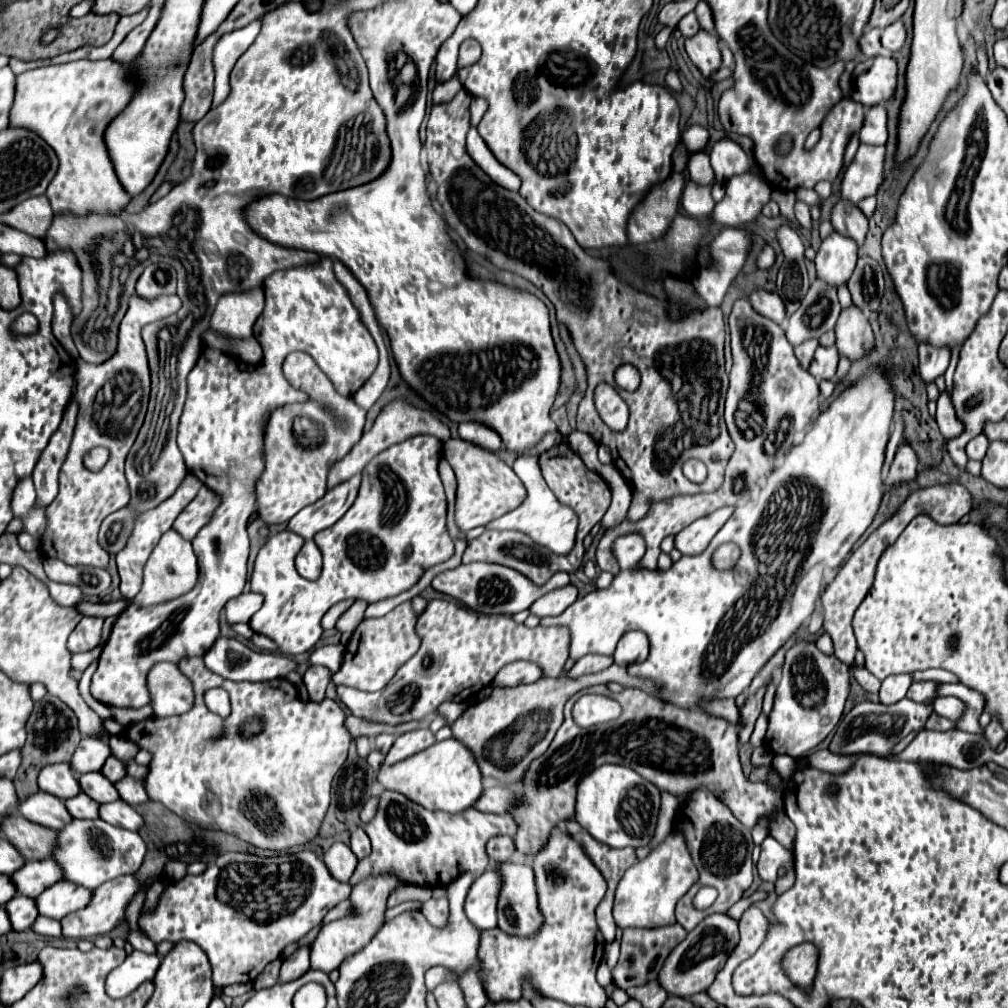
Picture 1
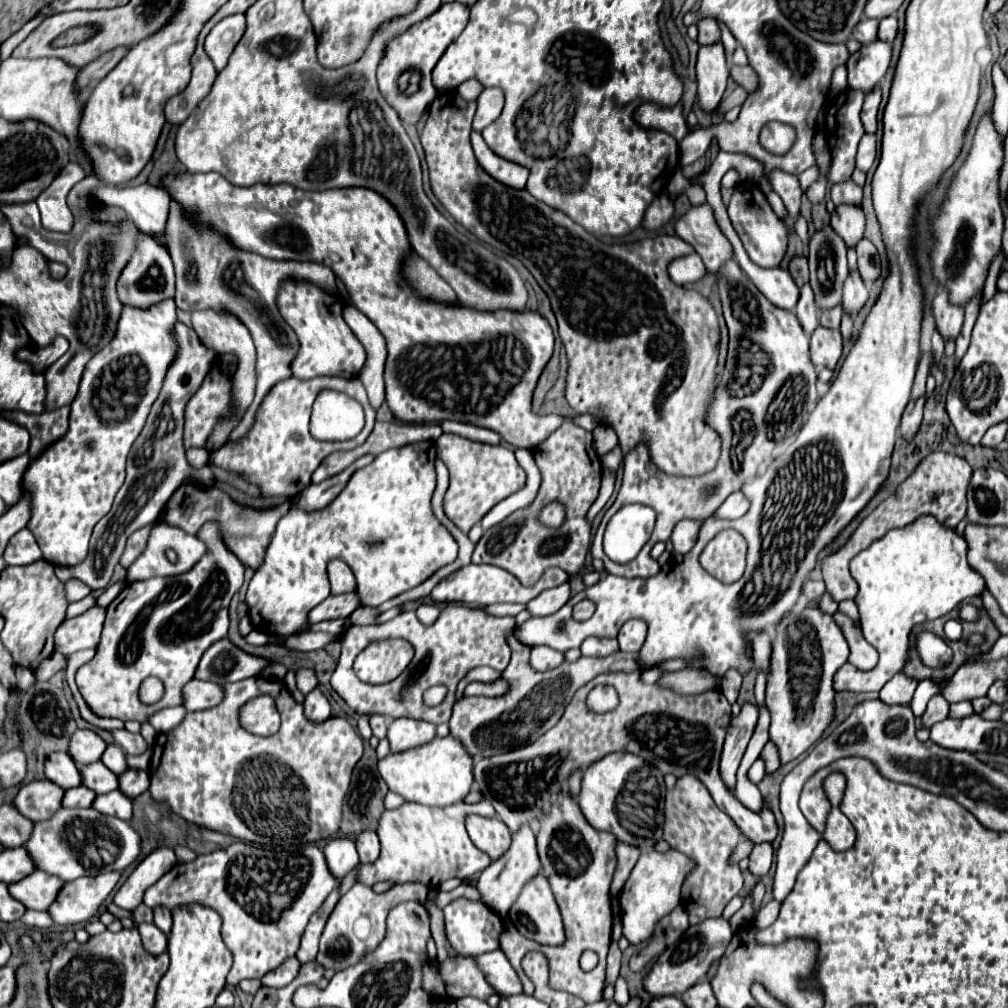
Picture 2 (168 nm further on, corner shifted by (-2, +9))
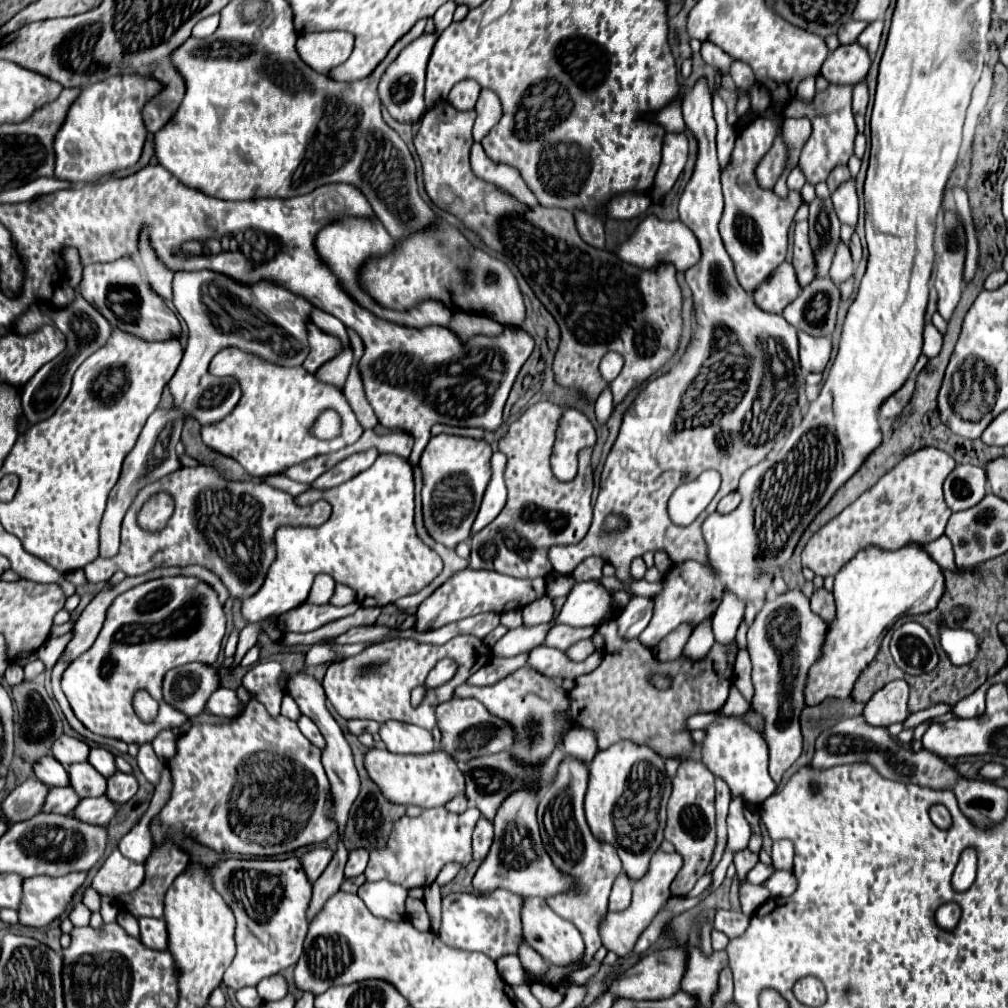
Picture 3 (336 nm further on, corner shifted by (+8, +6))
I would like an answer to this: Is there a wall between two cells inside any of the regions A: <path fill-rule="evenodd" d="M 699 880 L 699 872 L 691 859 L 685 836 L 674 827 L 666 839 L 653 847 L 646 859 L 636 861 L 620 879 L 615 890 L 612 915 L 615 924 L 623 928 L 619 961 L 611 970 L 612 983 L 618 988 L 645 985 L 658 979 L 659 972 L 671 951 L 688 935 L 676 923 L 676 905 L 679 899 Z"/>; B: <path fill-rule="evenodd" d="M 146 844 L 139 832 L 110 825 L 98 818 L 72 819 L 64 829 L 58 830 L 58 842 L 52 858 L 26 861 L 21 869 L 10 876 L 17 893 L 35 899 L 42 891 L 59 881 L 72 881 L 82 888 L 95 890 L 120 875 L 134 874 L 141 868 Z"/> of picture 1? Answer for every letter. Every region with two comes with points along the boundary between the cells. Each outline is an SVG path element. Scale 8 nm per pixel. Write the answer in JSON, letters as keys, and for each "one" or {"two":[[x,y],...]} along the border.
{"A":{"two":[[675,923],[654,927],[631,926],[623,928]]},"B":{"two":[[52,857],[61,868],[65,879]]}}

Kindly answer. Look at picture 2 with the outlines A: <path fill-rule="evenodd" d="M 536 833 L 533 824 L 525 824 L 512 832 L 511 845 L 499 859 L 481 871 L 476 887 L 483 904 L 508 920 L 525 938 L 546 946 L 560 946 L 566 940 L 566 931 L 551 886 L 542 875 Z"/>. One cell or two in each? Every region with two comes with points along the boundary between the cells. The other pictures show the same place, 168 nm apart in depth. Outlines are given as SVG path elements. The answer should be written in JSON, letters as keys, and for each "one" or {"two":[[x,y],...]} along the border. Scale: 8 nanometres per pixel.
{"A":{"two":[[541,873],[533,877],[522,888],[518,898],[508,909],[507,919]]}}

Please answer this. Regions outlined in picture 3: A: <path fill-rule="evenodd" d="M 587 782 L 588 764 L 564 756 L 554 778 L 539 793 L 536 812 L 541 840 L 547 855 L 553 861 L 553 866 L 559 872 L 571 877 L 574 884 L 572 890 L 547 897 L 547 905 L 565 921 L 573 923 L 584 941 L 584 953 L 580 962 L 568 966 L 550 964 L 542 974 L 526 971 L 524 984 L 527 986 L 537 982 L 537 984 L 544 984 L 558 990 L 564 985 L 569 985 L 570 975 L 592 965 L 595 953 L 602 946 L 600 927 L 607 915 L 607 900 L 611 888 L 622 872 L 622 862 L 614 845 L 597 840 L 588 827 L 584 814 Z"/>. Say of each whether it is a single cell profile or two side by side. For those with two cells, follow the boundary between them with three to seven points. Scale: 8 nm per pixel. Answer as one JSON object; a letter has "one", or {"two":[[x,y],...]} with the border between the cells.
{"A":"one"}

